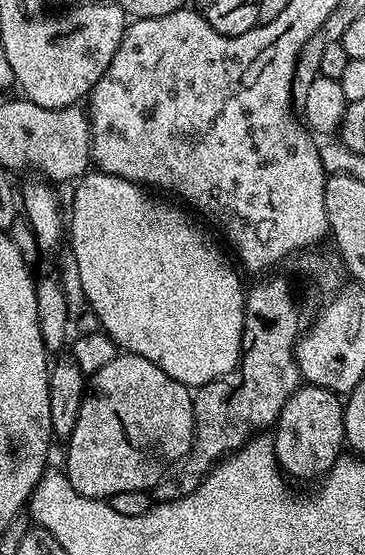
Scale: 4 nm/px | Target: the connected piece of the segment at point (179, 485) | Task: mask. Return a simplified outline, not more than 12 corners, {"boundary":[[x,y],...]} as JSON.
{"boundary":[[280,271],[244,298],[240,362],[195,390],[196,437],[157,502],[271,430],[314,309]]}

